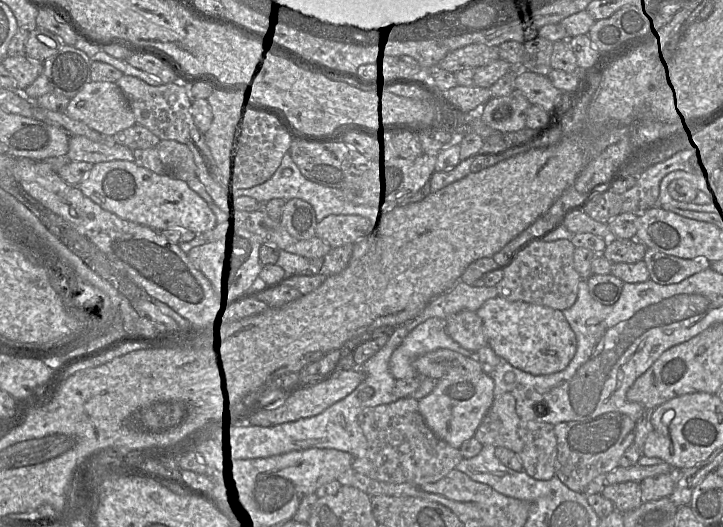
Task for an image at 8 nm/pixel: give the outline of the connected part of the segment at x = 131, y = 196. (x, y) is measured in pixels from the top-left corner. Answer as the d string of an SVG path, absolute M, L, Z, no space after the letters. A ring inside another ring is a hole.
M115 160L93 165L88 176L78 185L81 192L103 209L118 217L162 232L171 228L183 228L196 234L206 233L217 224L217 218L208 203L194 192L188 184L170 173L156 174L134 161Z

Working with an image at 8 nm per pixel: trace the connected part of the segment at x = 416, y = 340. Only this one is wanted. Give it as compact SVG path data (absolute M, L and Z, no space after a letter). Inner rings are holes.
M436 317L429 318L429 319L427 319L426 321L424 321L423 323L419 324L418 326L416 326L416 327L404 338L404 340L402 341L402 343L401 343L401 344L395 349L395 351L392 353L391 358L390 358L390 360L389 360L389 371L390 371L391 375L392 375L396 380L399 380L399 379L409 379L409 378L414 378L414 377L428 378L428 377L422 377L421 375L419 375L419 374L417 373L417 371L416 371L415 368L414 368L414 361L415 361L418 357L420 357L420 356L422 356L422 355L424 355L424 354L426 354L426 353L435 351L435 350L437 350L437 349L442 349L442 348L443 348L443 349L449 349L449 350L452 350L452 351L456 351L456 352L462 354L463 356L471 357L471 358L476 358L476 353L473 353L473 352L471 352L471 351L469 351L469 350L463 348L462 346L460 346L457 342L455 342L455 341L448 335L448 333L446 332L446 321L447 321L446 319L442 319L442 318L436 318Z

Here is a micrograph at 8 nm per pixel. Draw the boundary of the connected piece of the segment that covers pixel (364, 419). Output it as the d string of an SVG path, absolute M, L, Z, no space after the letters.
M412 397L398 399L390 404L364 409L358 416L358 423L367 439L367 451L363 457L355 458L352 468L375 480L387 483L428 484L444 478L464 458L460 449L439 439L426 425L418 410L419 401Z

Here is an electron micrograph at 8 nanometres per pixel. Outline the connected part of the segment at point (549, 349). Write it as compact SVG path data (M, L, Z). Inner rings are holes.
M498 296L487 300L476 312L483 321L488 345L496 355L517 369L532 375L554 374L564 370L575 355L576 337L560 310L519 301L511 302Z

